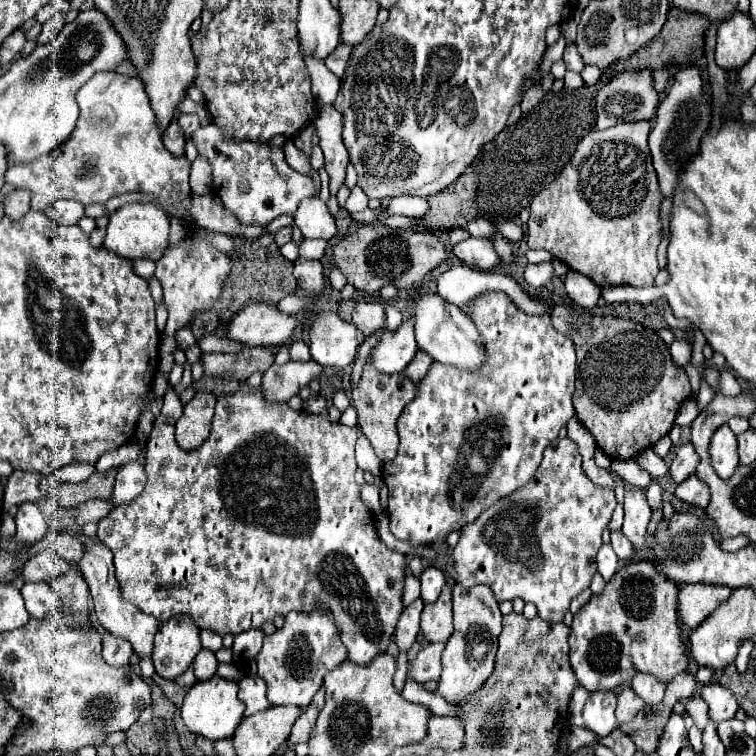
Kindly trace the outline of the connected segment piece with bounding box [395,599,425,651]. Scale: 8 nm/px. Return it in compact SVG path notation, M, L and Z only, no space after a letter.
M415 599L415 603L407 605L403 609L403 615L399 617L399 623L397 623L397 629L395 629L395 643L403 651L407 651L417 639L419 615L423 611L423 605L425 605L423 599Z

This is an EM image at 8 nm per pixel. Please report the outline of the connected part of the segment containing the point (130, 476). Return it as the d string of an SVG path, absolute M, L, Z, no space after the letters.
M139 461L125 463L117 471L117 481L115 481L115 489L113 489L111 501L115 505L131 503L131 499L135 499L143 491L143 487L145 487L143 463L139 463Z

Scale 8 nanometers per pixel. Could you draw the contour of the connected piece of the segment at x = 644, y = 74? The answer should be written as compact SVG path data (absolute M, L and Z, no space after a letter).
M625 71L613 77L597 93L597 129L607 129L617 121L649 121L655 117L659 95L653 87L653 71Z

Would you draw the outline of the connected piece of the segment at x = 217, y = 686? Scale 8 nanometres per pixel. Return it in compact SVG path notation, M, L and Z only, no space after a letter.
M213 675L211 679L195 683L187 691L179 711L181 711L185 727L191 733L201 735L201 737L205 737L209 741L217 741L217 739L229 739L233 735L233 731L237 729L237 725L243 719L243 709L245 707L237 697L237 683L229 681L229 679L223 679L219 675Z

